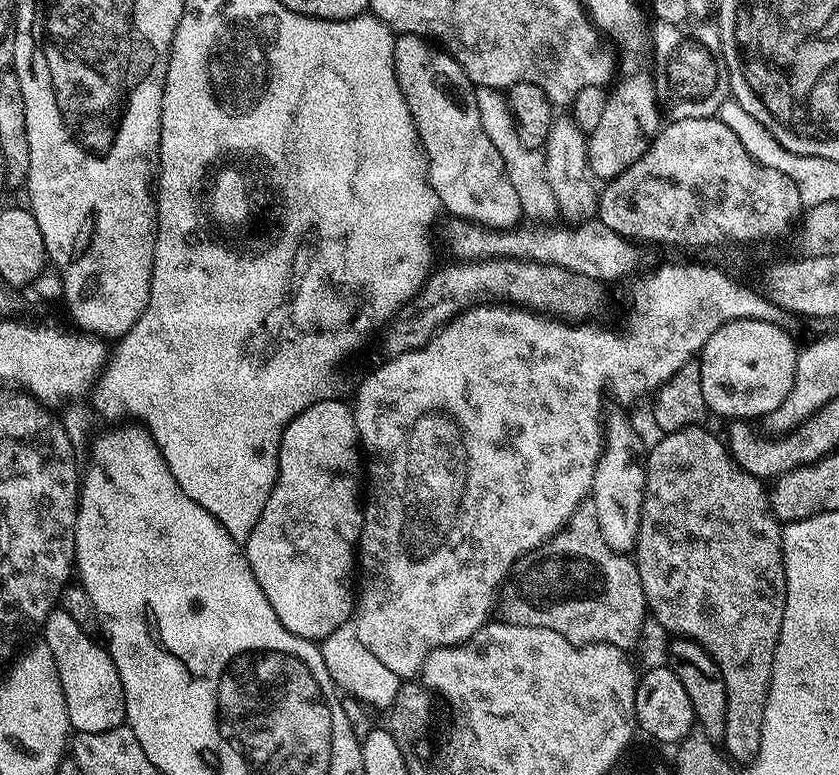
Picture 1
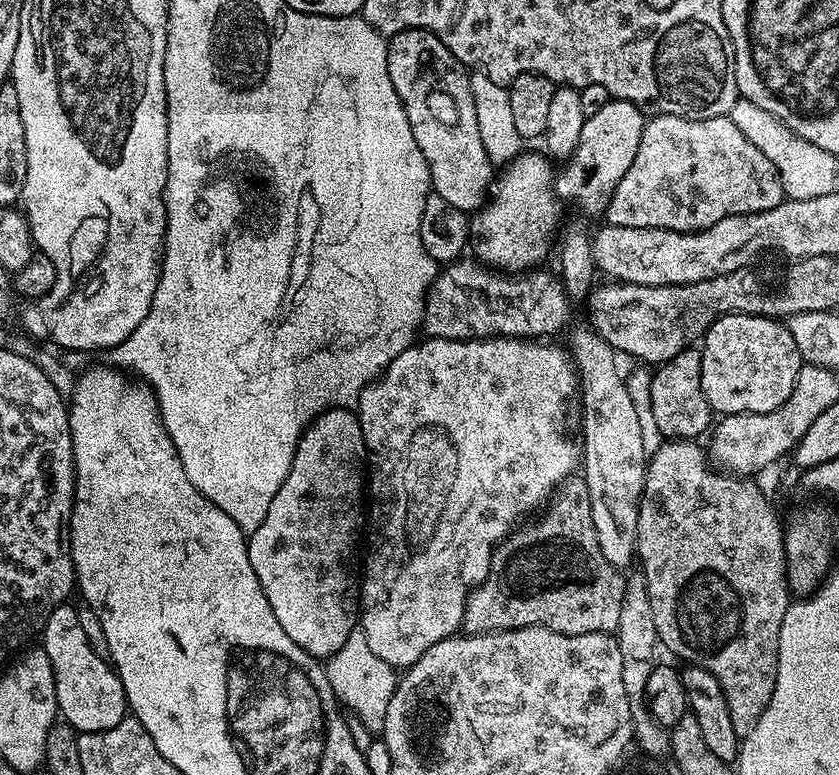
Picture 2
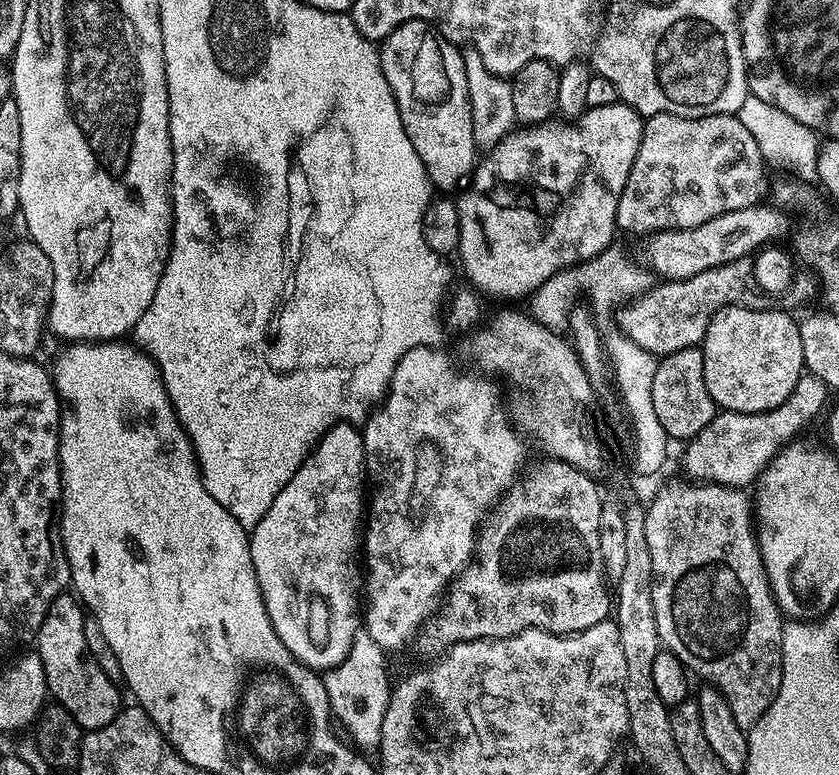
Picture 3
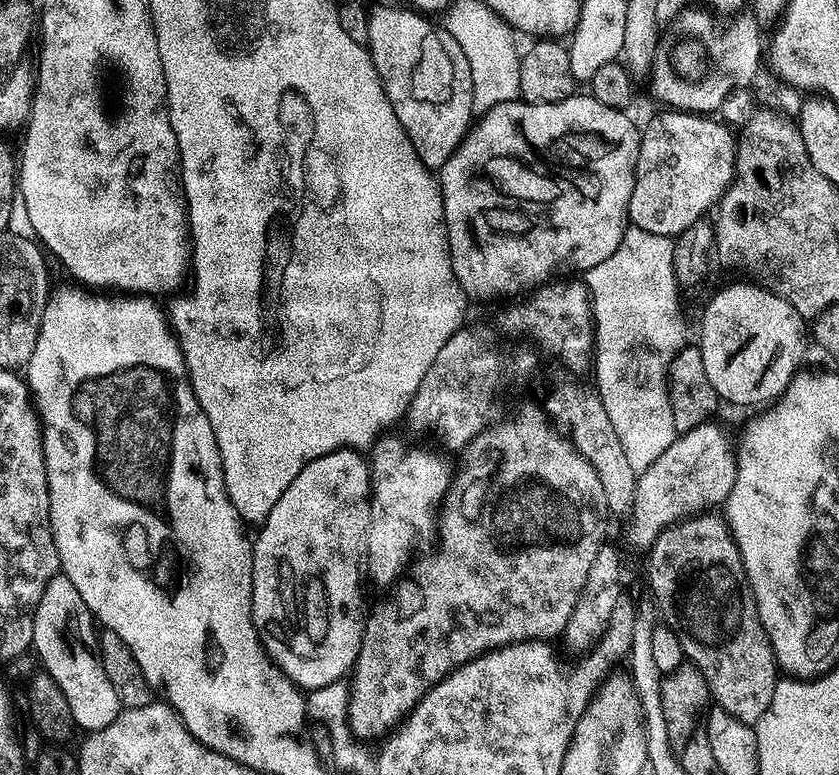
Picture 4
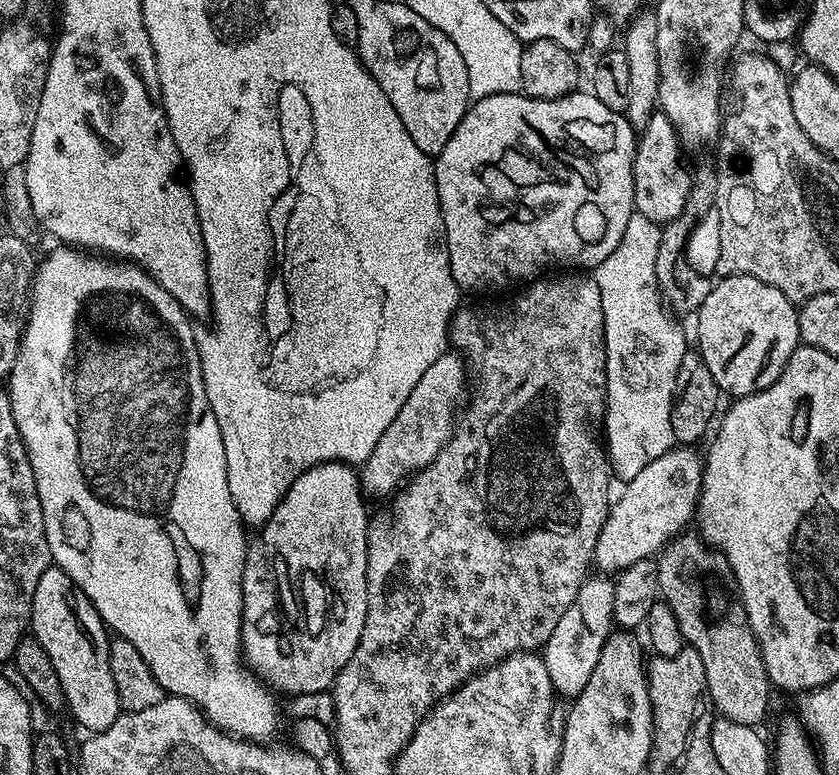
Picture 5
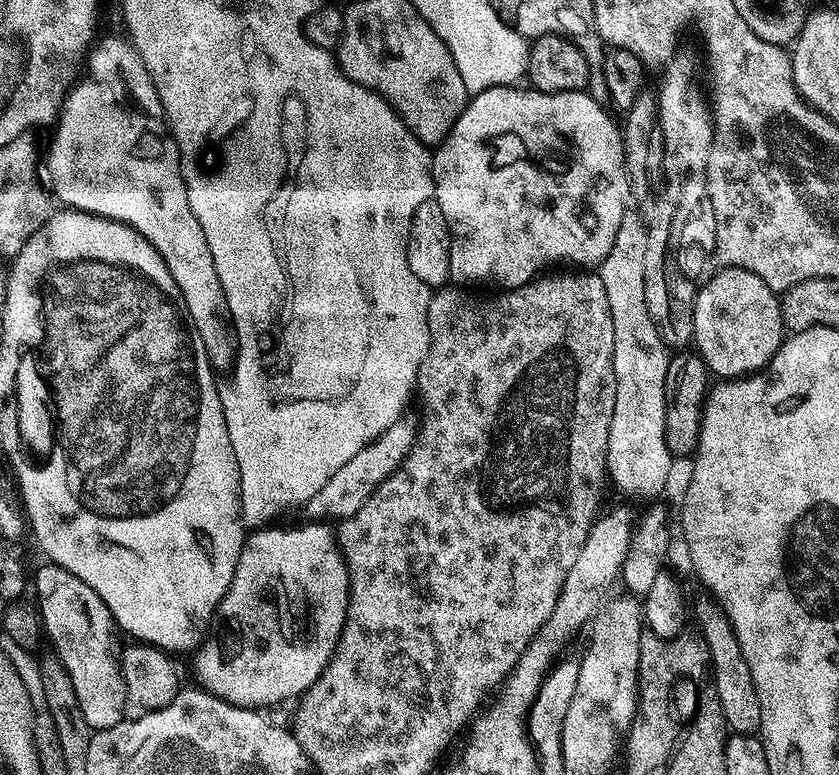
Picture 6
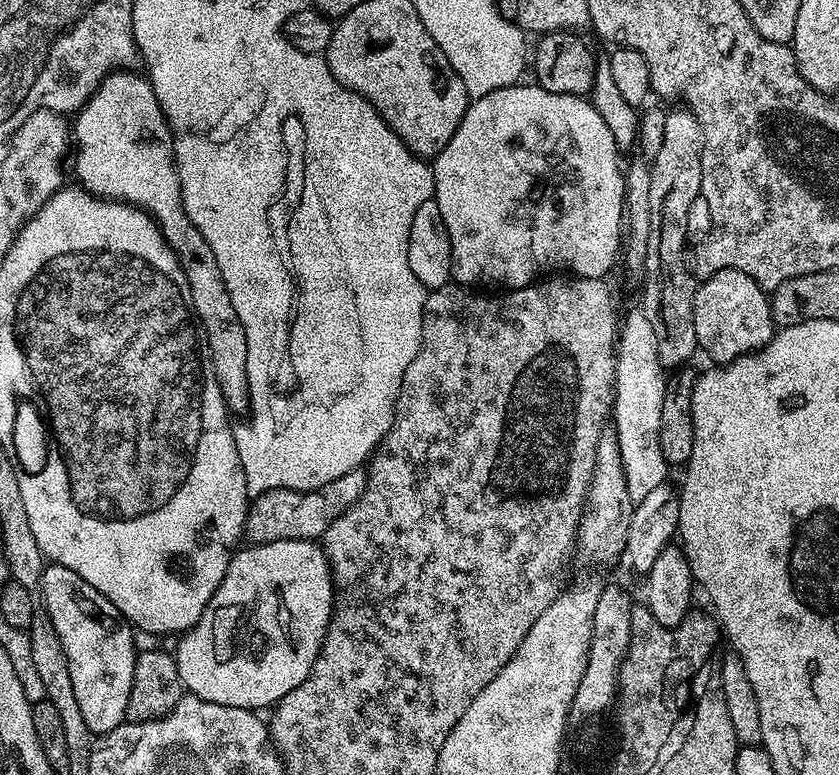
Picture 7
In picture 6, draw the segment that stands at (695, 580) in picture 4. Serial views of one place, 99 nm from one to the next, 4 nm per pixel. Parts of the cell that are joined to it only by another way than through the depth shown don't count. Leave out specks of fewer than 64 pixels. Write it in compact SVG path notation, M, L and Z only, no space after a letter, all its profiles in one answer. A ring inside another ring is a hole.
M715 599L700 600L691 605L690 612L694 617L699 636L708 647L711 683L717 697L722 702L722 714L725 725L740 734L748 734L760 727L760 703L754 686L754 678L750 674L750 666L742 654L742 646L738 646L738 638L734 626L728 621L728 615Z

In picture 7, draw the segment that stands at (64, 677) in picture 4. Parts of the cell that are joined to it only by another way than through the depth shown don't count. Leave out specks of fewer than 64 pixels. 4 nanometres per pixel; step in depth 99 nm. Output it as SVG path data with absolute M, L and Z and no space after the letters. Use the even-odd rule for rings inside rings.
M49 563L41 576L38 587L39 594L44 595L42 606L50 614L54 622L54 630L62 642L62 650L66 650L66 662L70 666L70 682L74 682L74 695L78 698L78 706L82 709L82 718L86 718L86 726L94 734L103 734L114 730L125 723L130 702L130 686L134 682L134 666L138 655L134 629L124 616L90 582L78 578L74 570L66 570L66 566Z

